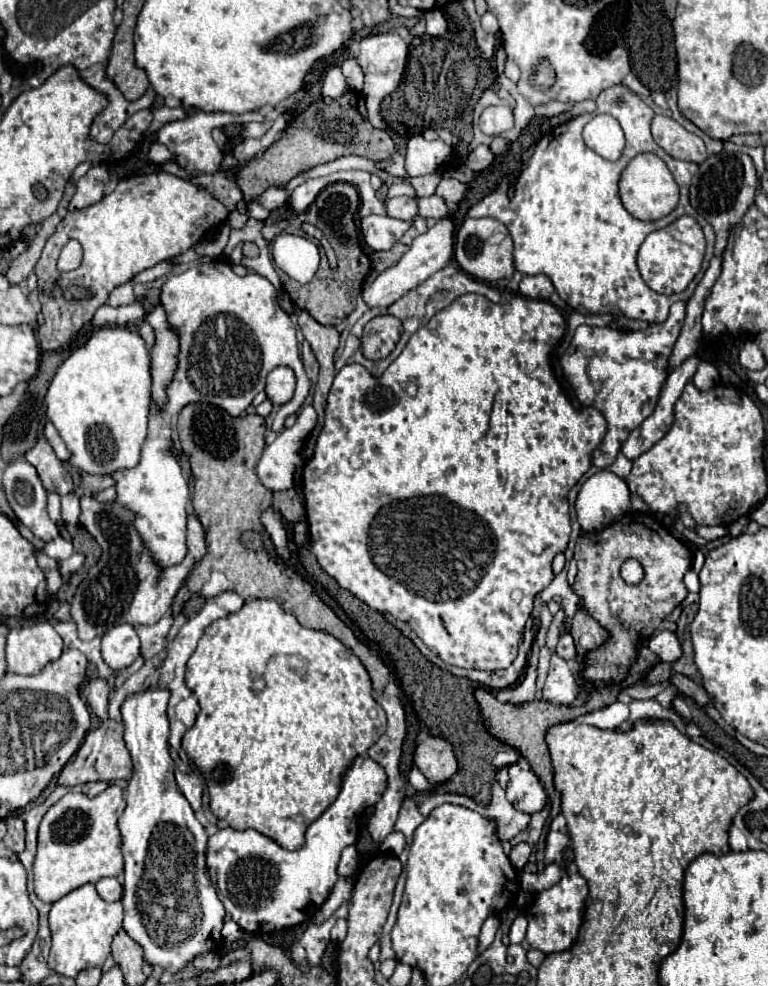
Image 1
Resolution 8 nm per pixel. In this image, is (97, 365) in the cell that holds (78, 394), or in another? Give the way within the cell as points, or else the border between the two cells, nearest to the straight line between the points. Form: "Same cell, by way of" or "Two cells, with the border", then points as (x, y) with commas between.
Same cell, by way of (83, 379)

